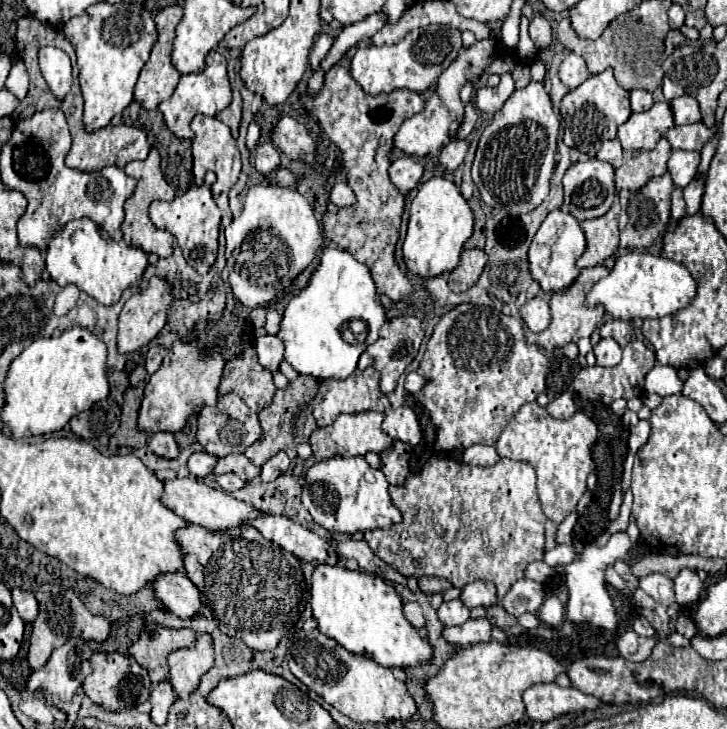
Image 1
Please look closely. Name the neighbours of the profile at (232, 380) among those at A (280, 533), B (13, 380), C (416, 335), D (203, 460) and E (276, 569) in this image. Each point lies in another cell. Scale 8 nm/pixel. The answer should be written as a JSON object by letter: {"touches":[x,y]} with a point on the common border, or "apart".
{"A":"apart","B":"apart","C":"apart","D":"apart","E":"apart"}

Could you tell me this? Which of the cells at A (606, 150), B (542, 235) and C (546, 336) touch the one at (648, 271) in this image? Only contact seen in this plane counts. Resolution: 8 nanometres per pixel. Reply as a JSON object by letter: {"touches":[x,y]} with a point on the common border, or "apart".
{"A":"apart","B":"apart","C":{"touches":[588,291]}}

